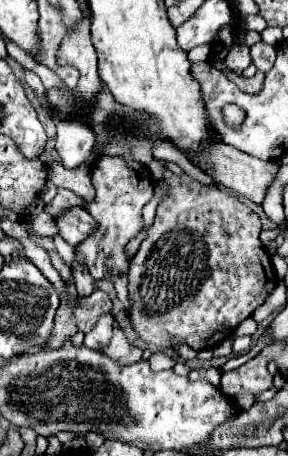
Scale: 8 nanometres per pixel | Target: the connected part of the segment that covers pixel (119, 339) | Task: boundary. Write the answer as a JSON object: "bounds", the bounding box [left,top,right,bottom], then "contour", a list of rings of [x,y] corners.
{"bounds":[101,321,143,365],"contour":[[[117,321],[113,323],[113,335],[111,335],[109,345],[105,345],[101,351],[103,351],[105,355],[109,355],[111,359],[115,359],[117,363],[123,363],[123,365],[141,361],[141,355],[143,355],[143,351],[141,351],[139,347],[133,347],[133,345],[127,341],[127,337],[125,337],[125,333],[121,331],[121,327],[117,325]]]}

